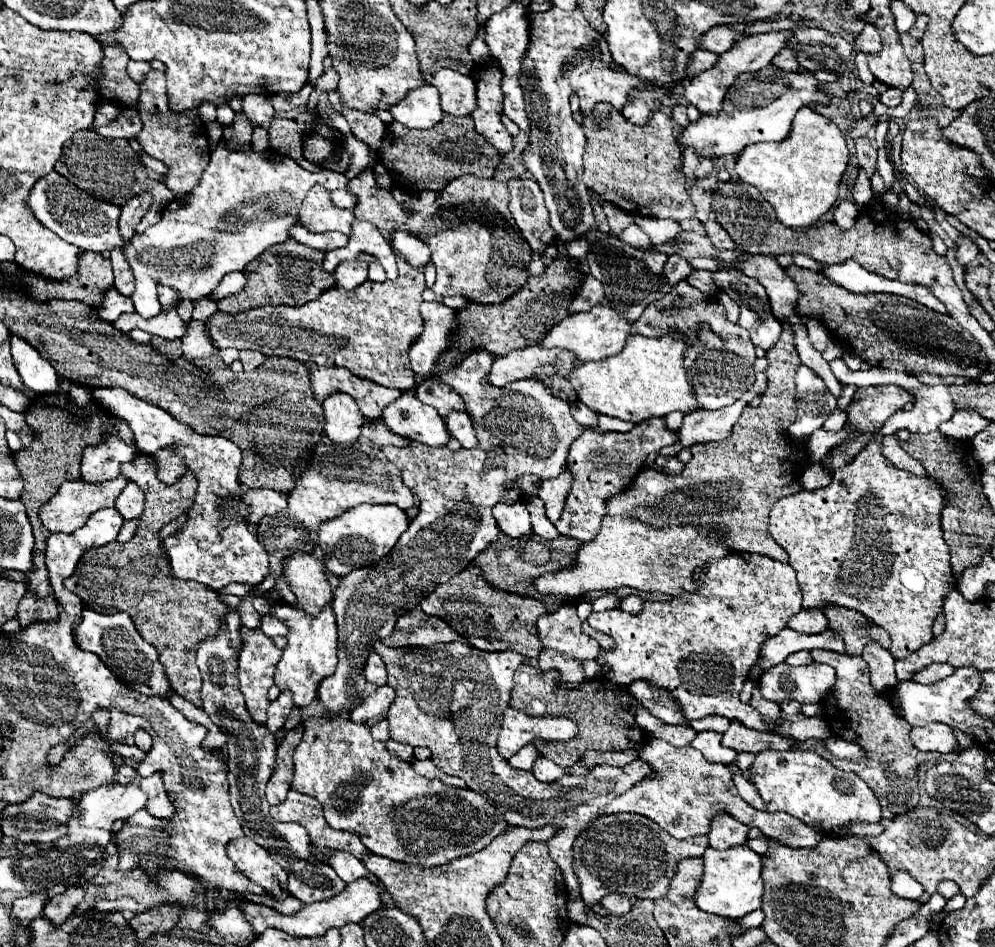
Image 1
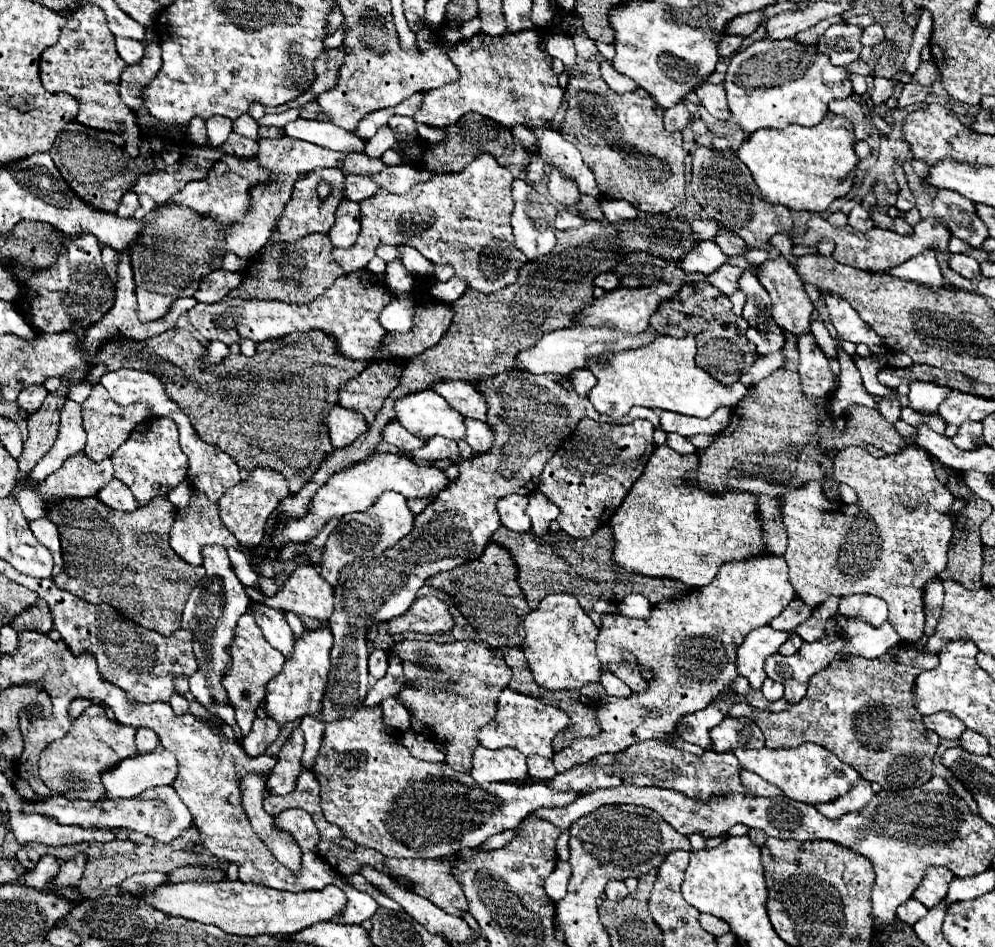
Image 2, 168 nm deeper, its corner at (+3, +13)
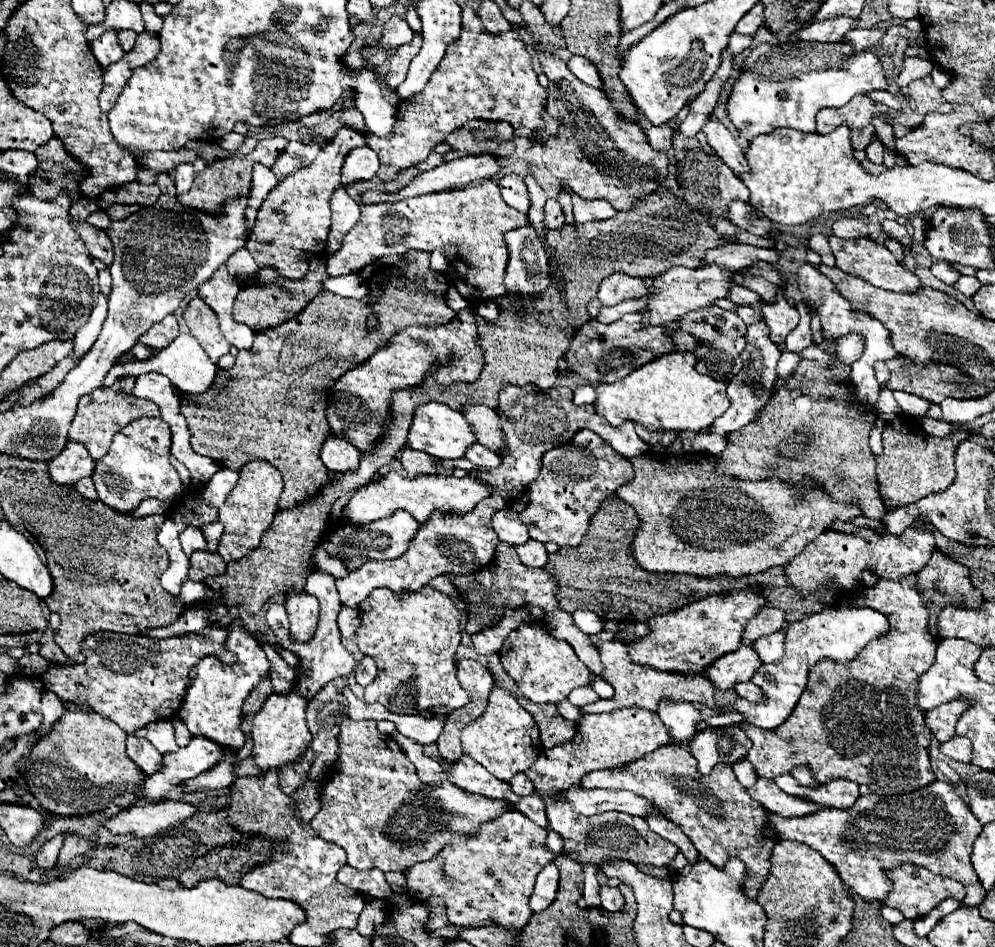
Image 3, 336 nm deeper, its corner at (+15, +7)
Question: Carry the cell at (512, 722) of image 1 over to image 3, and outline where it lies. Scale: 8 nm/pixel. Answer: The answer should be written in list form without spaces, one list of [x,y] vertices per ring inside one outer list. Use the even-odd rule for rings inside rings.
[[[499,686],[491,688],[485,712],[463,728],[461,744],[464,754],[483,764],[483,768],[487,768],[495,778],[503,782],[509,782],[517,772],[529,770],[543,750],[539,740],[539,728],[533,716],[513,698],[507,688]]]

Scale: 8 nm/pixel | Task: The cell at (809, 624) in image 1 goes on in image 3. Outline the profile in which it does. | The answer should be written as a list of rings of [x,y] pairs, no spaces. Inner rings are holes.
[[[763,608],[761,612],[757,612],[749,624],[743,630],[743,640],[753,642],[759,636],[765,636],[769,632],[779,632],[785,624],[785,614],[781,610],[773,610],[773,608]]]

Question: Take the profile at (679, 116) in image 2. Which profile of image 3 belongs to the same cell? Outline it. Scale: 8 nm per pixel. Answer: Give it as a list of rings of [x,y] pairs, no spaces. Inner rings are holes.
[[[639,112],[639,116],[641,116],[641,124],[643,124],[643,130],[645,130],[645,134],[647,134],[647,140],[649,140],[651,148],[653,148],[653,150],[665,150],[665,152],[667,152],[667,150],[671,148],[671,138],[673,138],[671,126],[665,124],[665,128],[653,128],[653,126],[643,118],[641,112]]]

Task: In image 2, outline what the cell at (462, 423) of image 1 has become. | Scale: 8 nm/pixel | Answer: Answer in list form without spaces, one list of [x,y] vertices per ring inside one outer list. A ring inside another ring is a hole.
[[[465,418],[465,442],[475,450],[475,452],[485,452],[489,450],[489,446],[493,446],[493,434],[489,430],[489,426],[481,420],[473,420],[473,418]]]

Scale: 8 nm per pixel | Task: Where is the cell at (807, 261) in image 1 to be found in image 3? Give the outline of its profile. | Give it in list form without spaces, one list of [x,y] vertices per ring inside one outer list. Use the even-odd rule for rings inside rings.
[[[825,234],[813,236],[809,240],[809,246],[811,246],[811,250],[815,250],[821,256],[821,260],[823,260],[825,266],[835,266],[835,256],[833,256],[833,252],[829,248],[829,242],[827,242],[827,236]]]

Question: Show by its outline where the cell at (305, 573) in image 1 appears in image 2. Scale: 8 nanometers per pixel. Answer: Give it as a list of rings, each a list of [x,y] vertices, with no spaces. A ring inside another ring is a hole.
[[[303,562],[293,570],[283,590],[263,604],[297,614],[305,628],[317,628],[321,622],[327,622],[333,612],[333,586],[325,582],[313,564]]]

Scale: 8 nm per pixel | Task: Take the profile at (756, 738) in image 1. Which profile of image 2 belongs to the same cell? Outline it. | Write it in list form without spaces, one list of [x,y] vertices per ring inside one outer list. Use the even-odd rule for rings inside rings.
[[[729,716],[711,730],[711,738],[713,738],[713,750],[717,750],[717,752],[765,746],[763,732],[759,730],[759,726],[755,722],[737,720],[737,718],[729,718]]]

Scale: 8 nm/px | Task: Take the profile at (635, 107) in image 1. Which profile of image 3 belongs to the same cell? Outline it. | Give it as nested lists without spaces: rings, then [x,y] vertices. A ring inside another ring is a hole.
[[[571,56],[567,66],[583,84],[589,84],[593,88],[601,88],[601,78],[597,76],[597,70],[593,70],[593,64],[589,64],[589,60],[585,60],[581,56]]]

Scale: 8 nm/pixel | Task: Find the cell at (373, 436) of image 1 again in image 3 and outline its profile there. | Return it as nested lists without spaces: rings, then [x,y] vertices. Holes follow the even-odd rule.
[[[409,446],[401,448],[401,464],[407,470],[409,478],[417,478],[421,474],[439,474],[439,466],[433,456],[425,452],[417,452]]]

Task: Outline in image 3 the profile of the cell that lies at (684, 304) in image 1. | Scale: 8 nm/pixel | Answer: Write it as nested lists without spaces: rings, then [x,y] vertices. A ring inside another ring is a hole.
[[[701,308],[701,312],[689,312],[685,320],[679,320],[681,332],[677,332],[677,346],[689,348],[697,356],[697,370],[703,374],[711,374],[717,380],[729,382],[743,366],[739,352],[735,350],[735,340],[739,336],[745,336],[747,326],[741,324],[741,320],[729,320],[737,318],[735,312],[725,312],[721,308]]]

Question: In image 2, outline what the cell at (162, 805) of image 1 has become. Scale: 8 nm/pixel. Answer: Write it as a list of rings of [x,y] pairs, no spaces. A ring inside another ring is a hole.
[[[157,786],[149,788],[137,798],[123,798],[123,800],[69,800],[65,796],[51,796],[43,800],[27,800],[25,802],[25,814],[45,814],[49,818],[55,818],[63,826],[97,826],[97,828],[127,828],[135,832],[143,832],[163,844],[173,842],[183,830],[191,826],[191,812],[179,798],[173,786]]]

